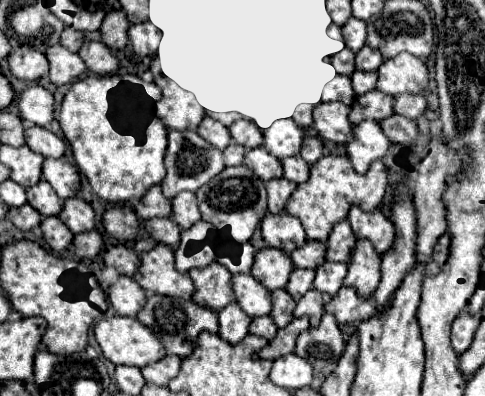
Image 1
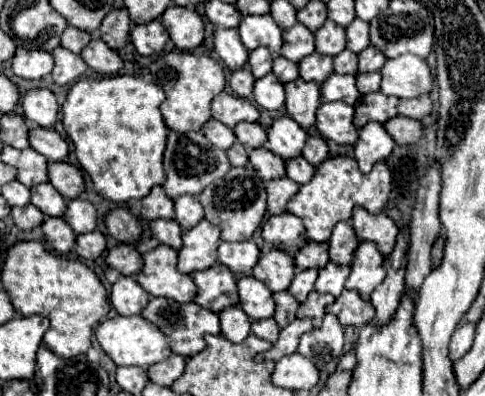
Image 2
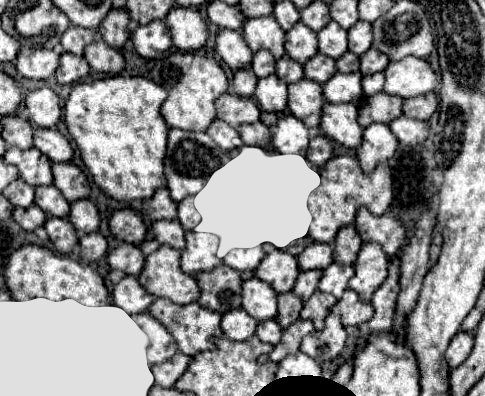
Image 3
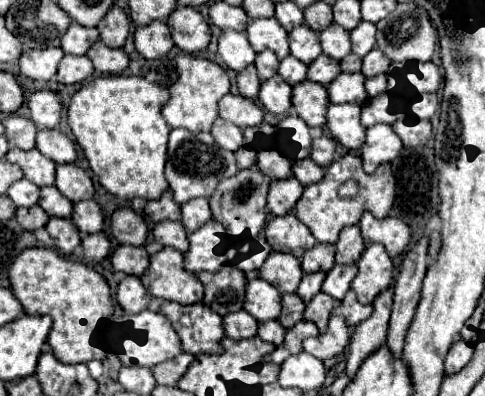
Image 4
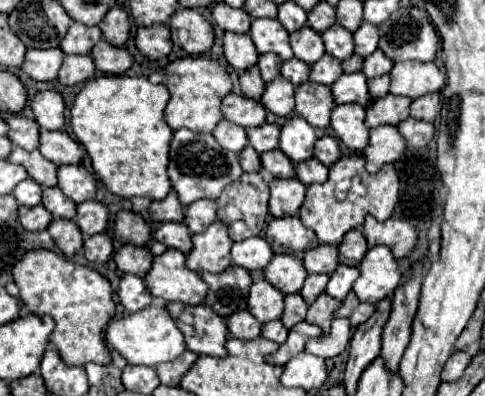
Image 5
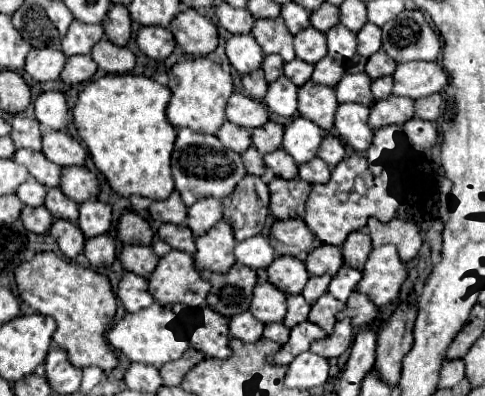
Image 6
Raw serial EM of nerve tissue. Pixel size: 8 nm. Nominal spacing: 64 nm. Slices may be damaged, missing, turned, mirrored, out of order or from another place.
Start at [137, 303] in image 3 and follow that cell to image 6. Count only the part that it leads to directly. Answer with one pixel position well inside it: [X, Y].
[132, 291]

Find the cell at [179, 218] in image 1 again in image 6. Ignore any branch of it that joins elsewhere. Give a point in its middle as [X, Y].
[201, 217]

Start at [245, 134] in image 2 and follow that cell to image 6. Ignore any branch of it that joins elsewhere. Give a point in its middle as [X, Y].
[268, 139]

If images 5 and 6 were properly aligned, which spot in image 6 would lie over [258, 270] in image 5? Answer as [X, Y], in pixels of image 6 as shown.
[258, 270]

